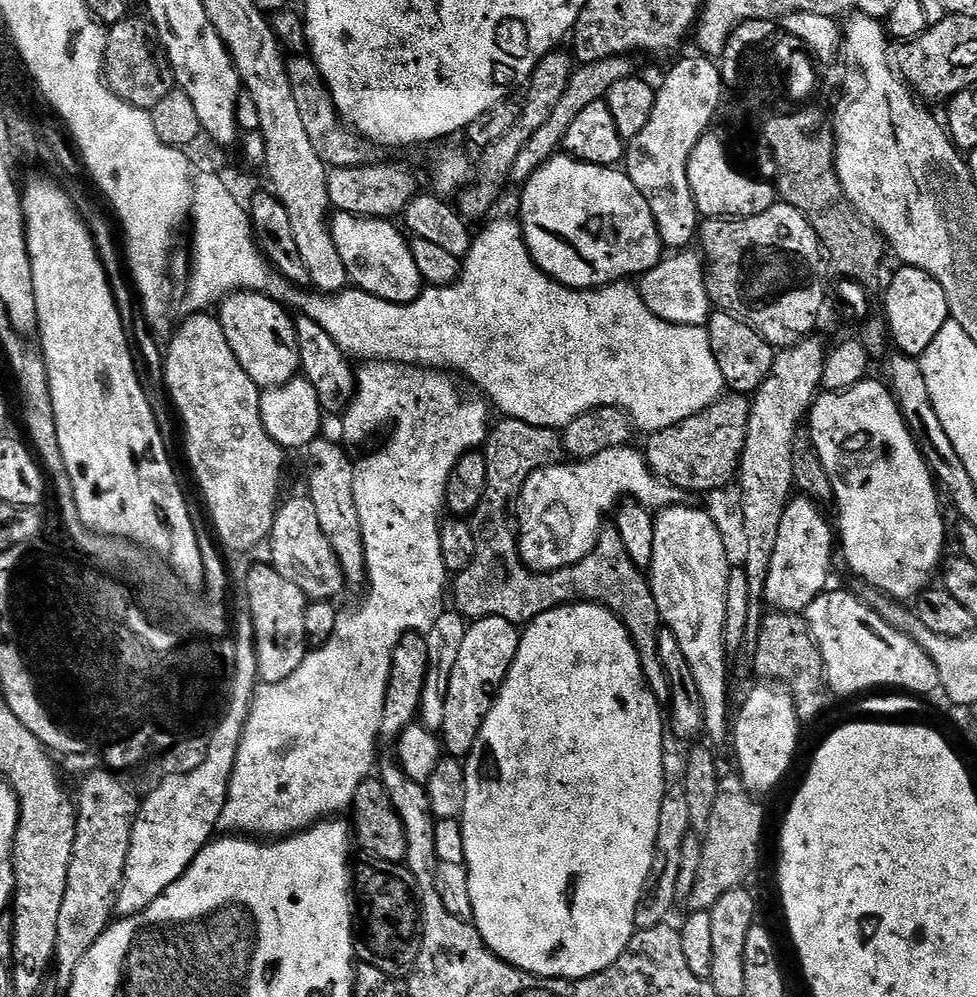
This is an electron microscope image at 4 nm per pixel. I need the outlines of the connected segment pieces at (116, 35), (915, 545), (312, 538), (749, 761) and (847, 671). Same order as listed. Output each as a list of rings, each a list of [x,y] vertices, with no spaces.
[[[129,18],[111,25],[107,29],[108,41],[106,42],[106,54],[104,55],[104,82],[108,89],[118,98],[125,100],[135,108],[151,109],[166,98],[166,94],[173,91],[174,77],[171,68],[168,66],[168,58],[161,48],[159,40],[156,39],[156,30],[147,19],[135,20]]]
[[[866,378],[844,392],[821,391],[812,402],[806,424],[818,450],[818,458],[822,458],[822,466],[826,466],[826,474],[832,483],[834,508],[840,511],[838,540],[844,543],[844,560],[849,570],[858,579],[865,580],[869,589],[908,602],[933,583],[932,575],[935,572],[937,575],[946,556],[946,525],[940,508],[942,496],[887,383],[880,381],[879,384],[872,379]]]
[[[304,494],[286,500],[276,509],[272,535],[266,541],[266,548],[272,551],[270,563],[278,570],[278,574],[282,574],[282,578],[294,582],[294,586],[298,586],[298,590],[302,590],[309,601],[335,601],[336,595],[346,588],[346,581],[334,548],[327,541],[326,534],[322,534],[314,502]]]
[[[772,682],[757,683],[757,688],[744,700],[740,713],[735,713],[730,728],[730,744],[736,747],[738,775],[753,794],[779,789],[793,771],[796,743],[800,740],[802,721],[796,717],[792,696]]]
[[[825,590],[814,602],[810,602],[806,613],[808,627],[816,639],[818,650],[824,663],[824,678],[831,680],[839,692],[852,692],[867,684],[905,684],[915,689],[939,689],[938,668],[928,654],[904,632],[887,624],[883,618],[863,599],[852,592],[832,592]]]

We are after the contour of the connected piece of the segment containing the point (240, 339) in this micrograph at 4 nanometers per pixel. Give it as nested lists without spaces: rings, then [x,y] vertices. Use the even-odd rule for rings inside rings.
[[[234,292],[218,305],[218,319],[238,366],[262,390],[277,388],[297,379],[300,372],[300,347],[296,341],[296,325],[289,309],[276,304],[260,292]]]

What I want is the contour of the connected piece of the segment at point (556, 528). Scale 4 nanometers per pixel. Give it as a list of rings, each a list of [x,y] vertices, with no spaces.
[[[632,447],[602,450],[602,454],[583,462],[539,468],[526,478],[518,501],[518,543],[527,568],[547,574],[586,558],[600,540],[604,519],[609,519],[625,498],[649,510],[685,503],[684,491],[658,479],[650,470],[645,453]]]

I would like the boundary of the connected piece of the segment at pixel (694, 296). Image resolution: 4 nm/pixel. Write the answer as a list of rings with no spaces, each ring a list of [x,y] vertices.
[[[676,250],[665,255],[649,272],[639,277],[638,287],[642,302],[650,306],[650,314],[671,324],[705,327],[714,305],[708,293],[706,265],[696,250]]]

